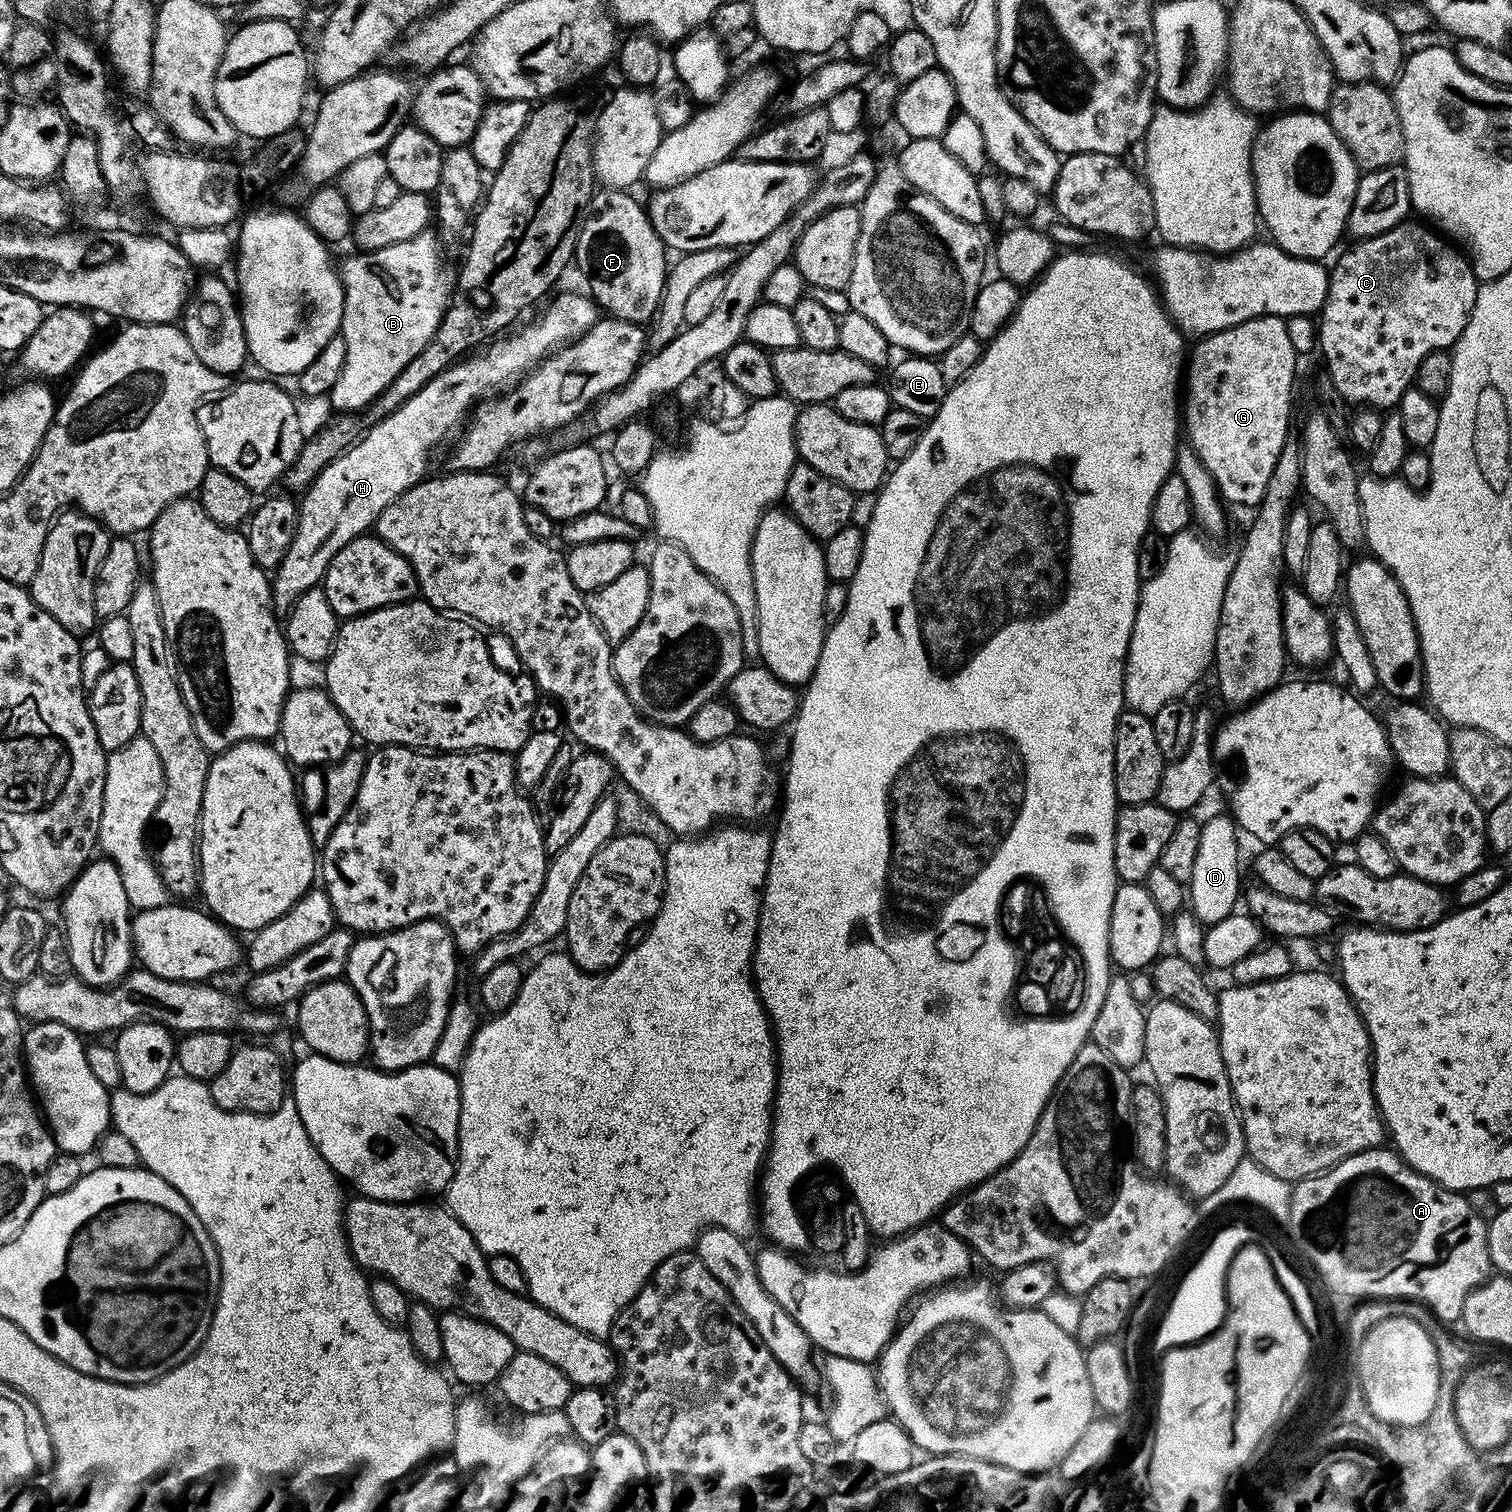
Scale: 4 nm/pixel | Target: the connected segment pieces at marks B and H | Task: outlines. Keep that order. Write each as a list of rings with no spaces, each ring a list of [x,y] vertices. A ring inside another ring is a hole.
[[[425,230],[406,242],[339,261],[344,287],[339,335],[346,342],[346,362],[330,393],[337,413],[356,414],[367,408],[434,338],[450,299],[450,276],[448,280],[440,248],[439,235]]]
[[[576,292],[562,293],[517,336],[509,340],[497,339],[489,352],[481,351],[451,364],[442,374],[430,378],[418,394],[398,406],[394,414],[371,425],[355,444],[320,471],[315,482],[303,493],[304,501],[299,501],[292,541],[270,580],[272,603],[277,609],[291,608],[302,593],[317,587],[324,579],[330,558],[334,558],[342,546],[365,535],[375,525],[378,514],[382,514],[394,498],[429,475],[428,459],[432,456],[432,448],[438,447],[443,440],[451,441],[461,431],[477,402],[513,387],[549,354],[579,339],[595,326],[597,305],[584,296]]]

